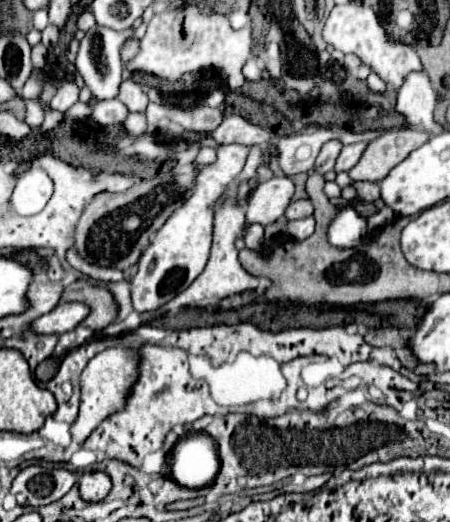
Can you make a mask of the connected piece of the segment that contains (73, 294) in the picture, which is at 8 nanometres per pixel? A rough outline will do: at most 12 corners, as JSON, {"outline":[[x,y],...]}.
{"outline":[[85,279],[67,285],[63,301],[87,303],[83,325],[95,333],[117,317],[105,287]]}

